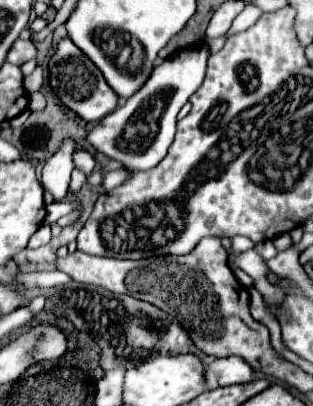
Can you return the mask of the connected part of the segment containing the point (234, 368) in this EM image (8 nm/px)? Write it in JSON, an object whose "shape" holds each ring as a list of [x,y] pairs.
{"shape":[[[227,357],[227,359],[215,359],[211,365],[207,365],[207,373],[203,375],[207,389],[237,385],[237,383],[249,383],[253,379],[253,369],[239,357]]]}

